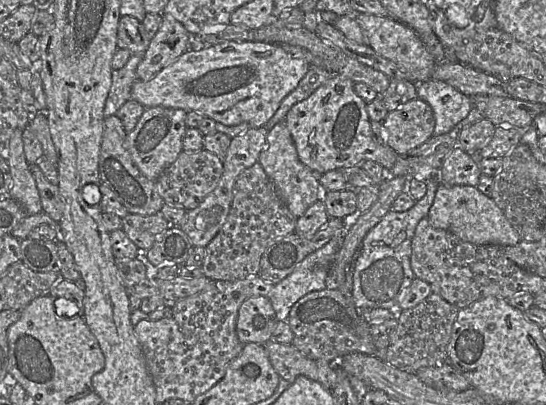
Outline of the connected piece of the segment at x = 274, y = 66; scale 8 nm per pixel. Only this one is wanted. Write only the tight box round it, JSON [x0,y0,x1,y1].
[131,41,309,128]

